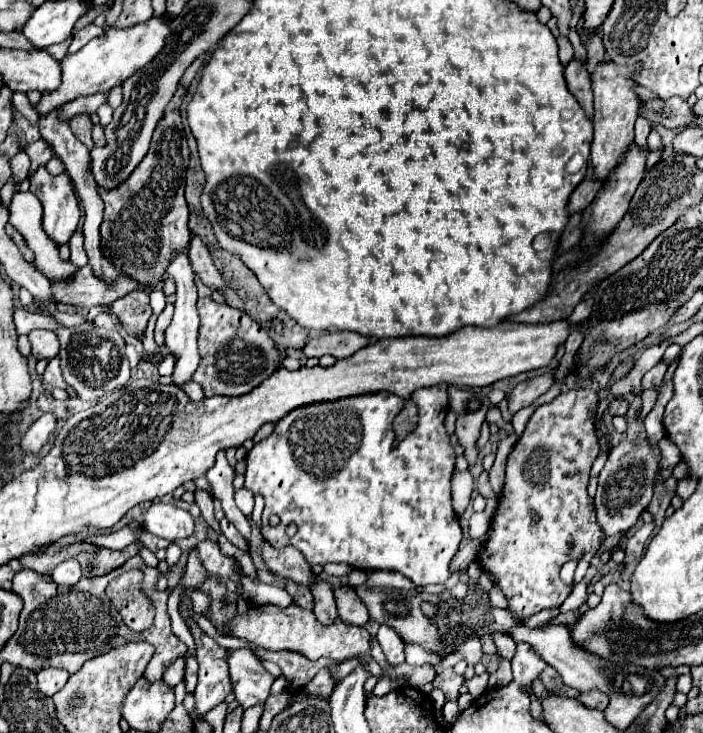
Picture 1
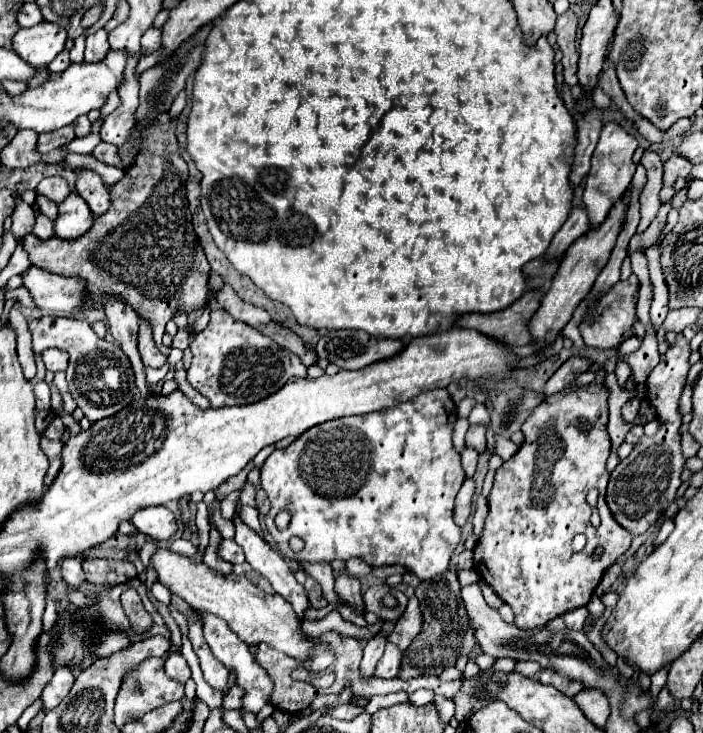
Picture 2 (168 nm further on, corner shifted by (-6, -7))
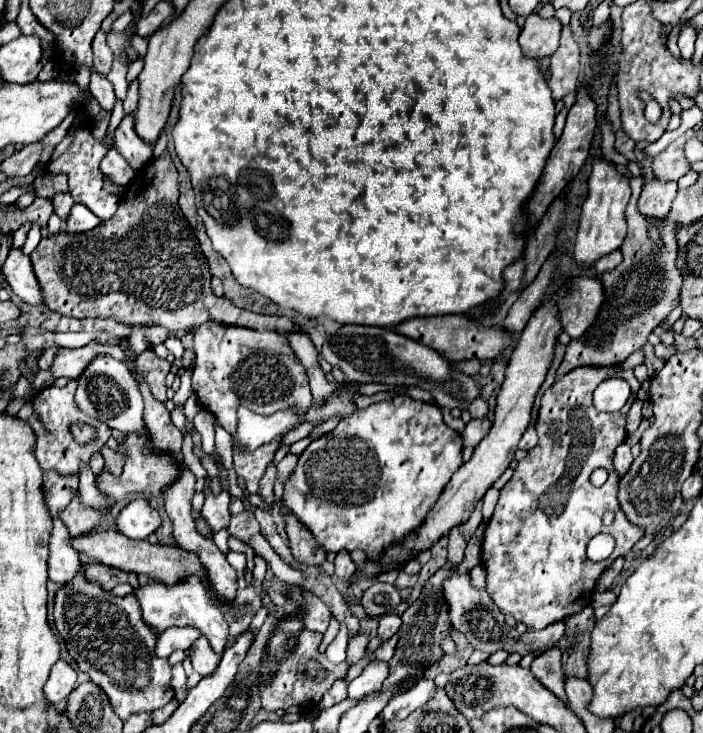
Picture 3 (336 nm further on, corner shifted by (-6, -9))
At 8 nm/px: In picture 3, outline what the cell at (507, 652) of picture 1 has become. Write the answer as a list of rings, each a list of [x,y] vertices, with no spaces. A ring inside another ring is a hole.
[[[557,647],[545,651],[543,655],[535,657],[531,663],[531,673],[551,691],[555,693],[563,703],[565,699],[565,689],[563,689],[563,673],[561,673],[561,651]]]

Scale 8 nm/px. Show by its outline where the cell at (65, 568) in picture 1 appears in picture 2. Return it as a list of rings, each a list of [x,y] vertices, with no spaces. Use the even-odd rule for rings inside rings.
[[[67,557],[61,563],[61,577],[69,587],[79,587],[85,581],[83,569],[81,569],[81,561],[75,557]]]

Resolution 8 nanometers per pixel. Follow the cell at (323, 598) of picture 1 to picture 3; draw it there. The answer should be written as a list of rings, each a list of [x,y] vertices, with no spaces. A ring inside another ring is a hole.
[[[293,517],[287,523],[287,537],[291,553],[301,565],[319,567],[325,561],[325,551],[317,545],[313,535],[309,535],[309,531],[305,531],[305,527],[299,525]]]

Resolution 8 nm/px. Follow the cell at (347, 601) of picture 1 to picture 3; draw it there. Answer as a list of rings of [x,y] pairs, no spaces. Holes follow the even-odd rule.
[[[341,551],[341,553],[335,557],[335,575],[337,575],[337,579],[341,579],[341,581],[351,581],[351,577],[355,575],[355,571],[357,571],[357,567],[355,567],[355,563],[351,561],[349,553]]]

